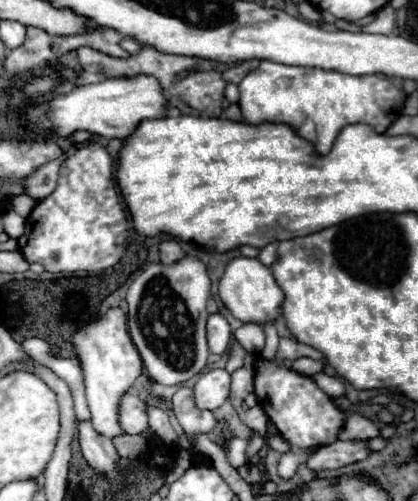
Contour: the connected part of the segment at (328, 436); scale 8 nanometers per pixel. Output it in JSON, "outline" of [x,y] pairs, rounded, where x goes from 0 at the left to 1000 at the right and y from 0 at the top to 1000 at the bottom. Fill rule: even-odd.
{"outline":[[[670,677],[670,693],[660,705],[660,717],[651,721],[632,721],[617,717],[612,721],[612,792],[622,812],[636,820],[636,828],[646,832],[646,840],[665,852],[670,868],[679,876],[689,876],[689,884],[699,888],[699,896],[689,904],[675,908],[670,924],[665,924],[665,948],[675,956],[694,956],[708,940],[713,928],[722,928],[737,916],[732,896],[737,892],[766,892],[780,884],[794,884],[809,868],[809,860],[823,852],[828,840],[828,824],[813,820],[799,800],[770,780],[761,776],[761,768],[718,745],[703,745],[699,737],[679,737],[665,733],[665,721],[675,717],[713,717],[713,713],[751,713],[766,717],[770,705],[756,701],[742,689],[713,685],[713,681],[694,681],[694,677]]]}

